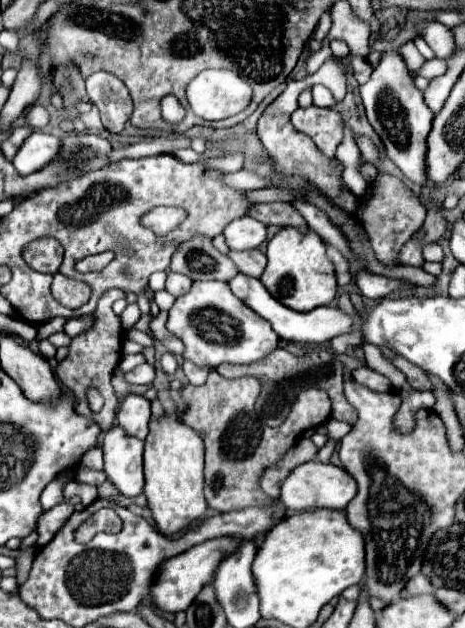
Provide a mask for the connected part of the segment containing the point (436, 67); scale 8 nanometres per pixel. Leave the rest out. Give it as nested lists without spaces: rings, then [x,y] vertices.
[[[432,59],[427,61],[418,72],[410,72],[412,77],[422,76],[431,80],[443,75],[447,70],[446,62],[442,59]]]

